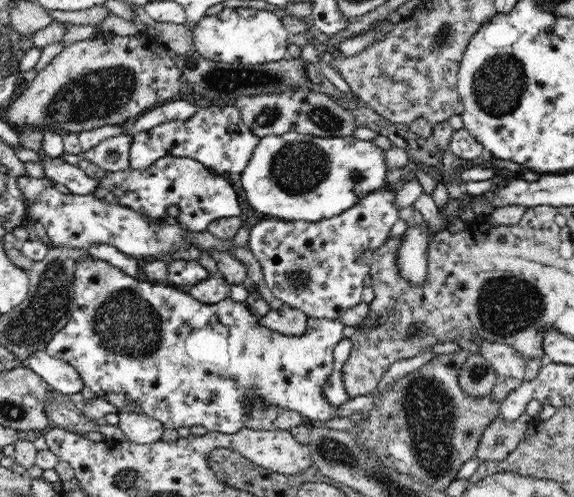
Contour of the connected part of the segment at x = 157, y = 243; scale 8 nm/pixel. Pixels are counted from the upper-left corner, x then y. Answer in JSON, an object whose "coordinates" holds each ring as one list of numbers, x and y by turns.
{"coordinates":[[17,176,18,186,25,197,26,216,32,215,36,221,46,228,52,246,68,246,69,248,89,248,91,244,108,244,138,261,146,258,168,259,171,252,179,248,192,246,187,241,188,230,177,223,173,214,166,214,160,221,151,223,147,216,129,209,114,205,93,194,64,194,52,187,49,178,32,178]]}

